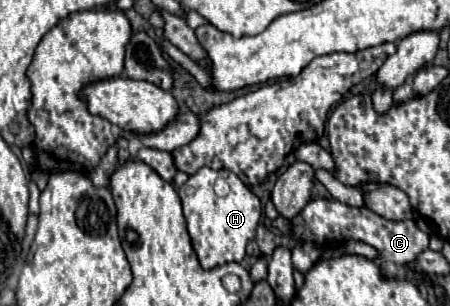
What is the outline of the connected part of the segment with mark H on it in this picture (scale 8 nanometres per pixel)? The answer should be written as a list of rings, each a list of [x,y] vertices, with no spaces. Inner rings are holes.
[[[200,168],[196,174],[192,174],[188,182],[178,188],[178,194],[184,206],[184,218],[200,266],[204,270],[210,270],[220,264],[240,262],[246,254],[246,244],[256,236],[256,226],[262,216],[260,198],[234,172],[212,168]],[[216,178],[224,178],[228,182],[230,192],[226,196],[214,194]]]

